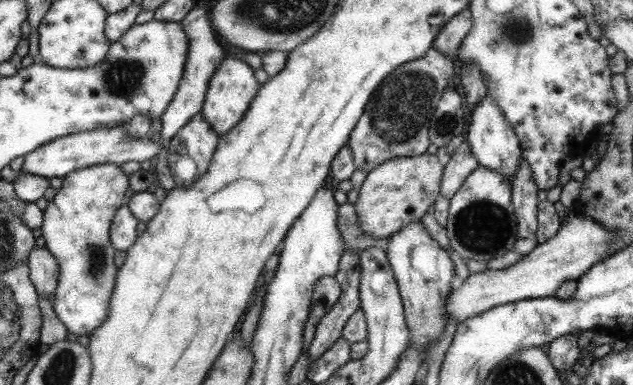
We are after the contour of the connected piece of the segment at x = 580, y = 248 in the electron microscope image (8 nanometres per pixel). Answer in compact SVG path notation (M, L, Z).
M569 210L569 217L559 232L543 244L538 244L519 262L501 270L489 270L471 273L469 278L458 282L448 298L447 319L457 319L460 323L471 316L477 316L495 306L508 302L517 302L530 298L554 296L556 290L565 281L578 280L593 265L609 256L608 250L614 245L616 234L603 228L599 222L583 214L574 214Z

